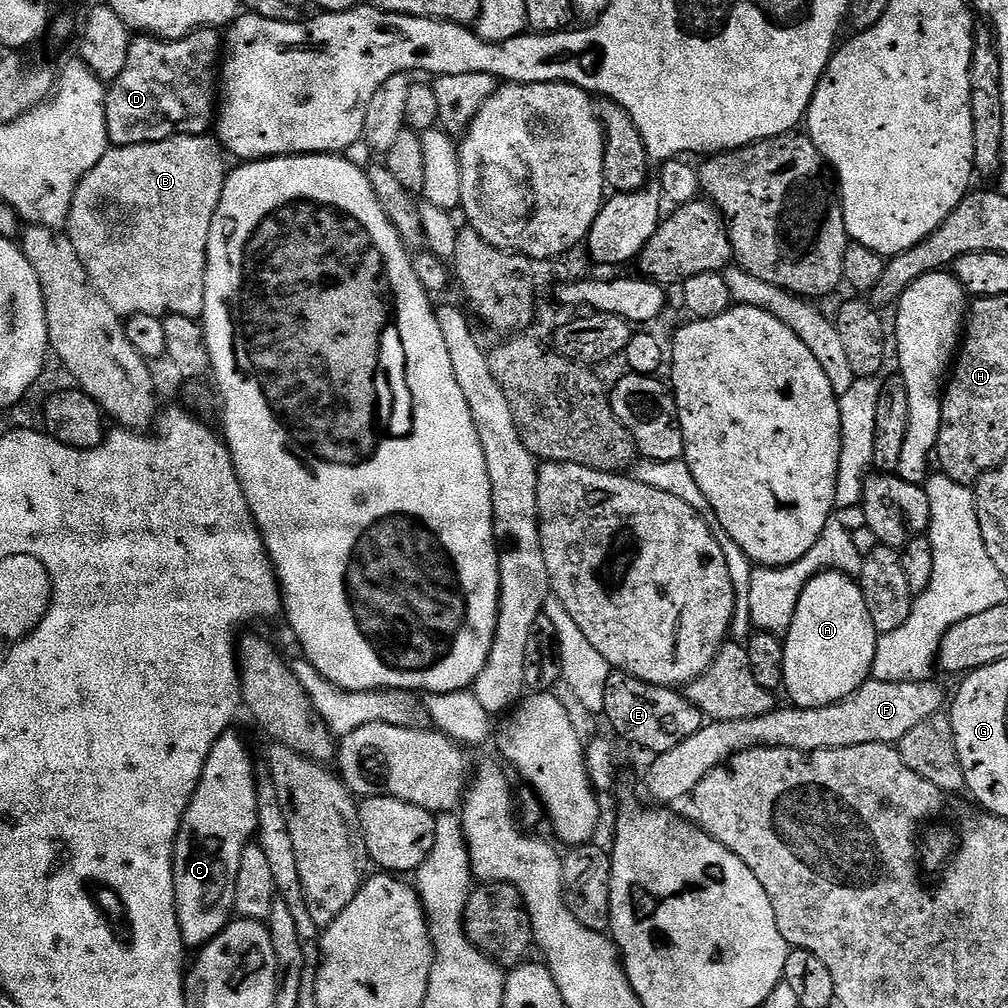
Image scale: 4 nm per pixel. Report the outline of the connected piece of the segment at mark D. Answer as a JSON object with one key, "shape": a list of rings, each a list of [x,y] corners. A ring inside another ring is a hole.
{"shape":[[[215,27],[200,28],[197,32],[191,32],[190,35],[182,37],[180,40],[162,40],[147,34],[140,34],[135,37],[130,46],[130,55],[126,57],[126,67],[123,68],[122,74],[111,81],[104,98],[104,109],[106,110],[106,130],[108,131],[109,145],[125,148],[135,144],[153,144],[169,140],[171,136],[203,136],[213,127],[214,113],[218,108],[218,61],[222,56],[222,36],[220,36]]]}

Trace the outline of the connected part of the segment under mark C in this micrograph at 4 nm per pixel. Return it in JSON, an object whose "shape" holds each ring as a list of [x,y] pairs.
{"shape":[[[229,730],[223,732],[218,738],[218,742],[214,742],[214,750],[210,750],[210,754],[204,763],[202,770],[202,778],[198,782],[198,786],[192,795],[190,806],[186,810],[186,814],[180,823],[180,829],[176,835],[176,853],[172,856],[172,869],[174,870],[174,886],[176,887],[176,913],[178,914],[178,926],[180,933],[184,939],[185,945],[189,949],[199,950],[205,944],[209,944],[221,930],[230,923],[230,913],[234,909],[234,886],[238,878],[238,862],[242,862],[242,850],[246,850],[246,846],[253,843],[256,834],[256,823],[258,822],[258,798],[256,797],[256,769],[257,765],[252,764],[252,756],[248,753],[248,748],[244,745],[244,740],[240,736],[235,736],[235,731]]]}

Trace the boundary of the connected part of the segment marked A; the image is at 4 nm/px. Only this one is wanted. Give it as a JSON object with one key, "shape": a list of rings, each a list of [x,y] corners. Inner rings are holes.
{"shape":[[[819,572],[802,590],[794,622],[784,640],[784,688],[797,708],[822,708],[852,696],[872,674],[878,633],[859,583],[843,572]]]}

